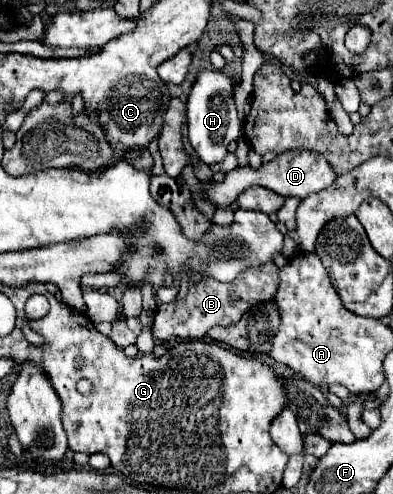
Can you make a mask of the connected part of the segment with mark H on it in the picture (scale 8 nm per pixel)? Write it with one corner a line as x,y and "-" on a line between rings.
206,69
198,75
198,79
190,91
190,97
188,97
190,143
196,151
196,155
200,157
200,161
204,161
206,165
222,163
228,153
228,145
242,137
242,123
236,115
232,89
234,89
234,81
228,73

